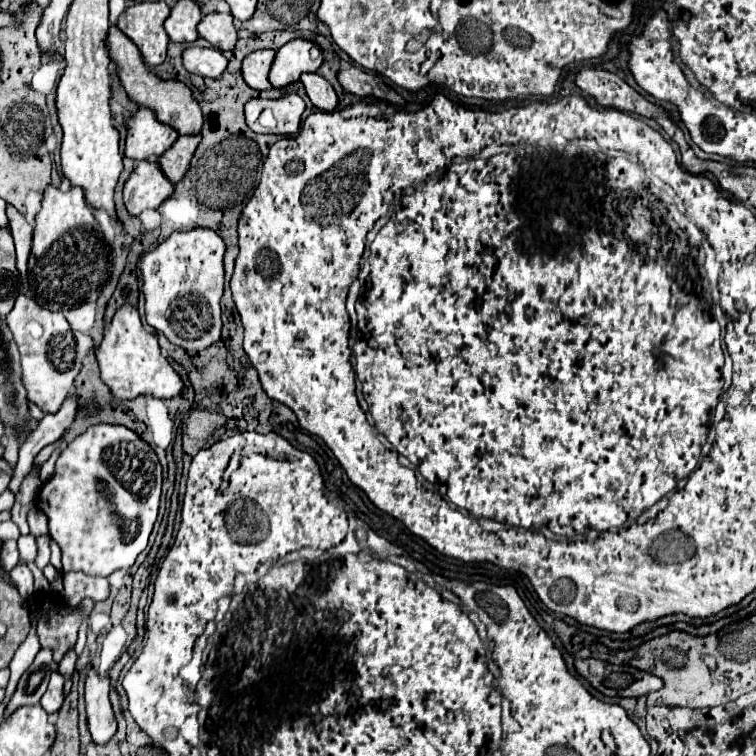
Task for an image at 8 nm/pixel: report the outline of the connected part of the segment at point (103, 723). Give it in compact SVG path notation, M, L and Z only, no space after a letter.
M89 670L85 680L85 702L87 702L87 722L93 742L107 744L115 730L117 722L109 702L109 678L101 678L97 672Z

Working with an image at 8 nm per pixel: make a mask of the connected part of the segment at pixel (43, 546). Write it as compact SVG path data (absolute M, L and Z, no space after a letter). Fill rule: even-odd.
M49 534L37 538L37 558L35 558L35 566L41 568L41 570L49 564L49 540L51 540Z

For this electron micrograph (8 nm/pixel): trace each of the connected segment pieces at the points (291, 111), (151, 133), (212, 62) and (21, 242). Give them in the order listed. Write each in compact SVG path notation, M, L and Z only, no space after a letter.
M285 94L277 100L253 98L245 104L245 124L257 134L291 136L299 130L305 102L297 94Z
M139 106L139 110L125 120L125 126L125 154L133 160L157 160L157 156L169 150L179 136L177 130L159 122L155 112L145 106Z
M187 48L183 54L183 68L191 74L203 76L203 78L217 78L227 68L227 58L215 48Z
M7 206L7 216L9 216L9 226L11 234L15 240L15 254L17 254L17 270L21 278L27 274L27 258L31 254L31 238L33 238L33 226L13 208Z

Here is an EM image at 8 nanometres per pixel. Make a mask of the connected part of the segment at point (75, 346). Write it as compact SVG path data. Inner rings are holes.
M19 296L15 300L15 308L5 318L9 330L13 332L13 338L21 352L21 364L23 364L23 384L27 388L29 402L37 404L45 414L55 414L67 392L73 388L73 382L81 370L81 362L85 354L93 348L93 342L89 336L75 332L69 322L63 318L61 312L51 312L29 300L27 296ZM35 320L43 326L43 336L39 340L31 338L27 332L27 322Z

